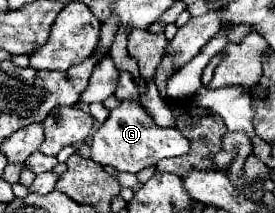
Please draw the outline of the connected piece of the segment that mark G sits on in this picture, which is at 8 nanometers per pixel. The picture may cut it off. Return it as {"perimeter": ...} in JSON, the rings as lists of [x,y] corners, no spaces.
{"perimeter":[[[126,101],[126,103],[120,103],[116,109],[112,109],[108,119],[92,135],[90,159],[100,165],[114,167],[116,171],[140,173],[144,167],[156,165],[160,159],[184,155],[188,147],[190,147],[188,139],[176,127],[164,129],[154,125],[154,121],[144,113],[140,103]]]}

